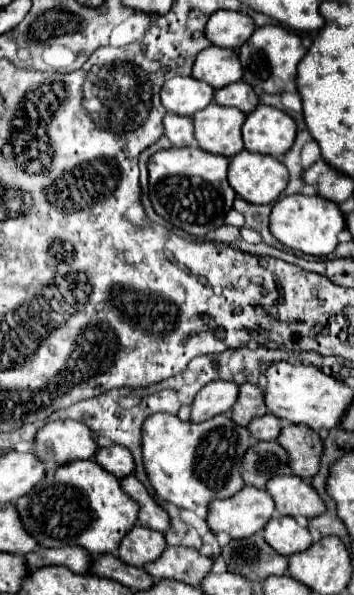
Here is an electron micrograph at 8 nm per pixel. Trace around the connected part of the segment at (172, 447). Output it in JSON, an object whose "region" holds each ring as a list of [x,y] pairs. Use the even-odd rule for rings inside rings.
{"region":[[[155,414],[143,424],[143,462],[155,492],[179,506],[207,518],[209,504],[215,498],[235,496],[243,484],[243,456],[253,436],[245,426],[219,414],[205,422],[181,422],[175,414]]]}

